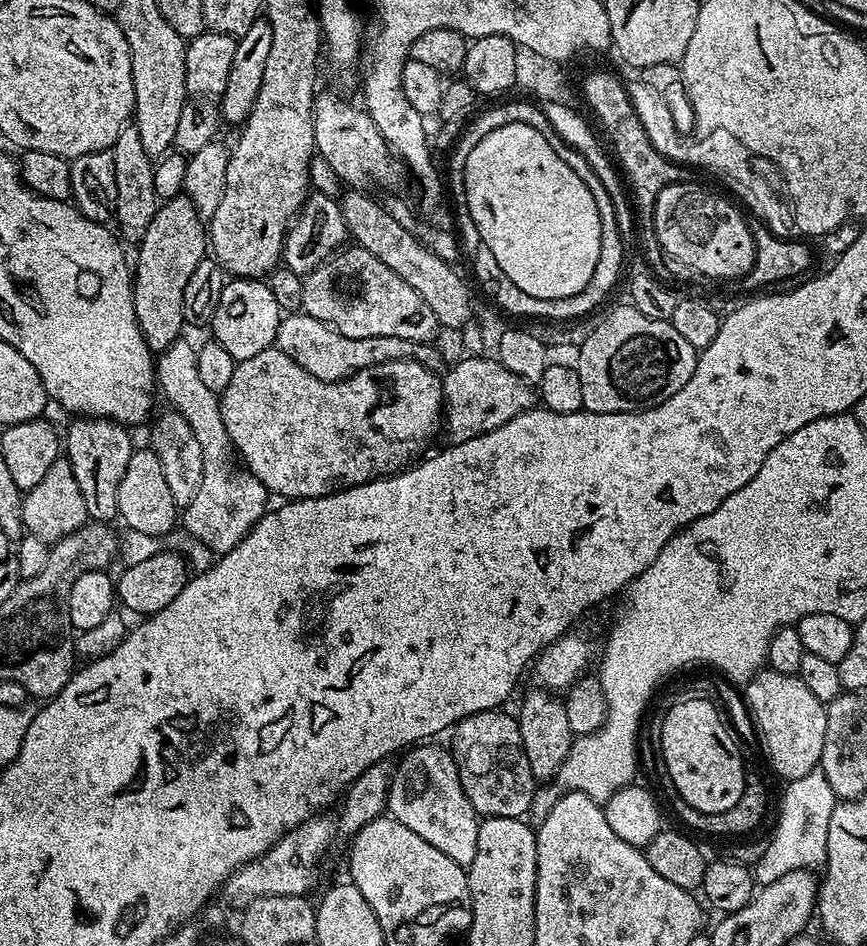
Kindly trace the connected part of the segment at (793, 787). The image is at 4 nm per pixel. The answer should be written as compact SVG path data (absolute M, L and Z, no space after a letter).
M817 770L802 774L802 778L787 781L783 787L780 817L776 820L772 840L767 841L766 854L762 854L762 858L758 858L754 865L754 880L760 886L777 882L782 874L790 874L799 868L815 869L815 864L820 866L825 863L828 854L826 838L830 830L830 814L834 814L838 797L834 790L830 790L830 782L826 782L824 773Z

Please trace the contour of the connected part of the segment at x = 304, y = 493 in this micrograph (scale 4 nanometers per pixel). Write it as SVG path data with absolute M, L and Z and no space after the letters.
M278 347L262 350L262 354L254 354L254 358L239 361L230 378L230 386L219 393L222 422L225 423L226 434L232 444L235 455L244 459L243 466L251 476L265 487L273 497L284 496L288 500L309 500L315 496L327 496L328 493L342 488L350 488L353 484L365 484L368 480L378 480L381 476L391 476L411 465L421 455L420 451L428 444L428 439L442 428L442 413L444 410L444 386L439 375L432 373L433 369L417 360L399 360L398 362L382 362L370 366L361 372L353 372L347 380L338 382L322 382L322 378L314 378L314 374L306 374L290 354L282 354Z

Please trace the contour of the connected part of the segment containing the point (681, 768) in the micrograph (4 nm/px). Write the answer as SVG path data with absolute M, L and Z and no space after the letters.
M693 698L680 700L668 708L664 721L660 724L660 756L664 759L666 779L674 784L674 790L687 804L694 806L694 810L702 810L706 814L718 814L730 810L738 798L742 798L744 789L744 760L740 757L740 748L732 737L730 729L724 725L720 717L719 707L710 701L700 701Z

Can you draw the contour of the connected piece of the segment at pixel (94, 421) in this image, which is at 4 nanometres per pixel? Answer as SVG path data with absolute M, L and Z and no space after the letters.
M79 417L65 433L64 452L81 487L88 517L95 523L108 524L119 515L118 485L134 451L129 432L125 425L108 417Z

